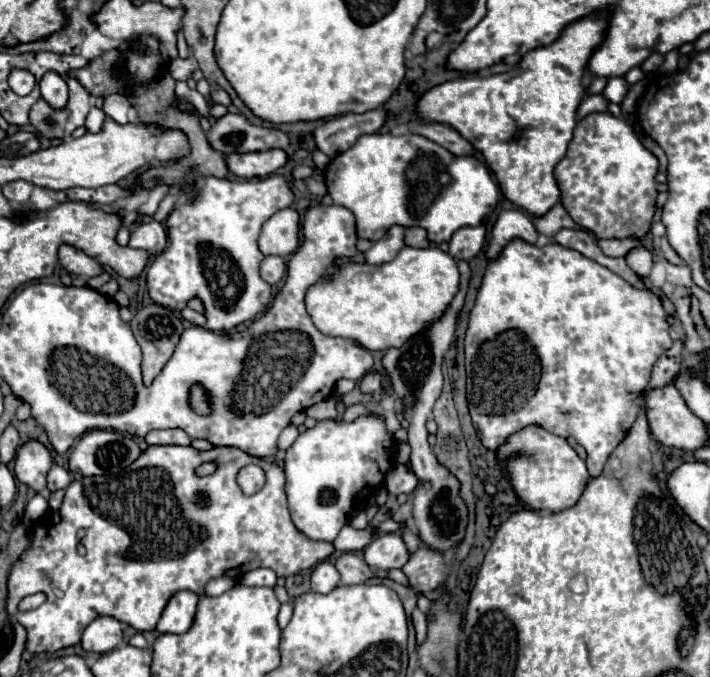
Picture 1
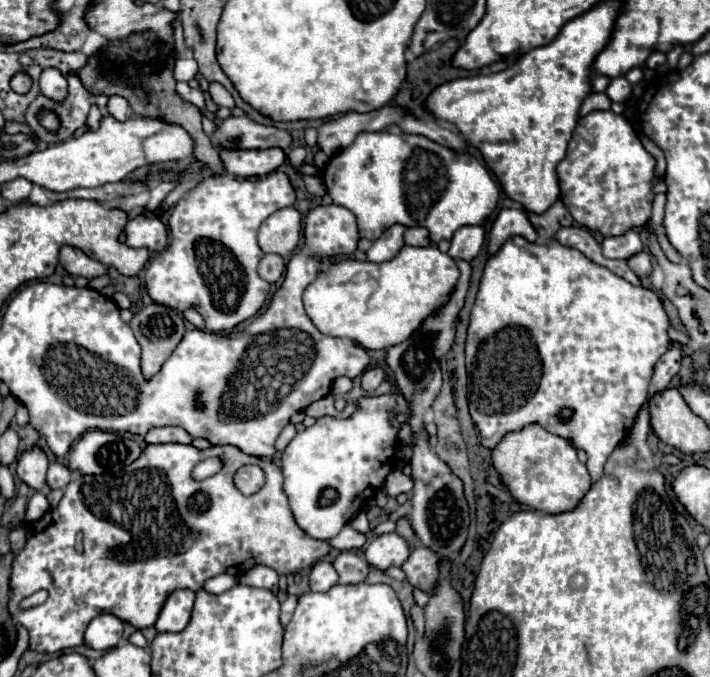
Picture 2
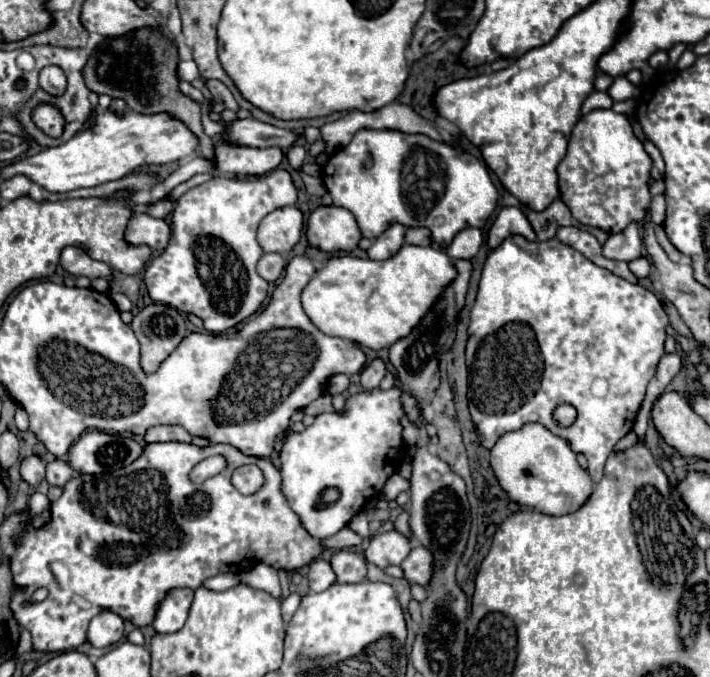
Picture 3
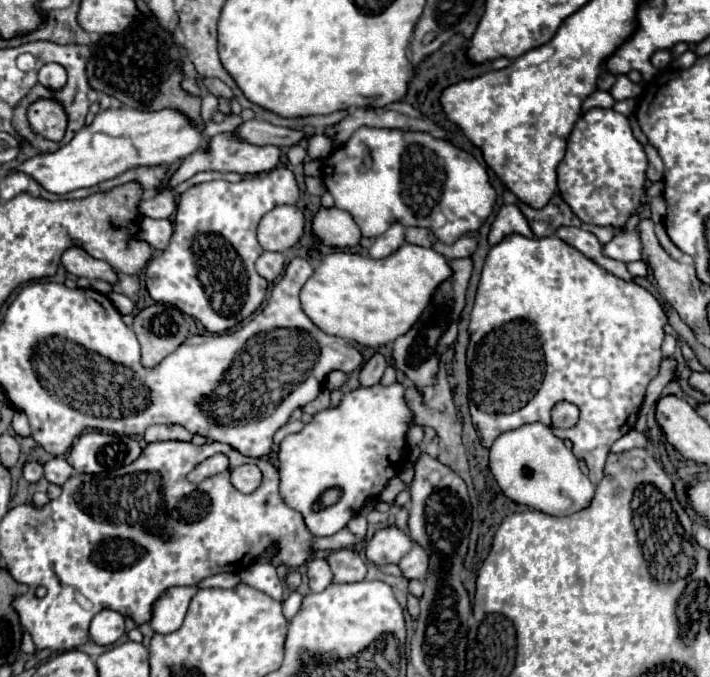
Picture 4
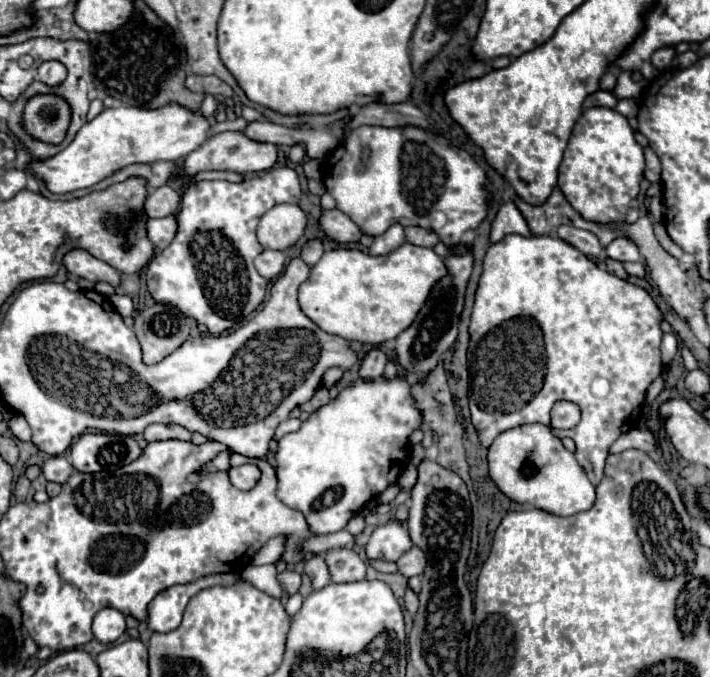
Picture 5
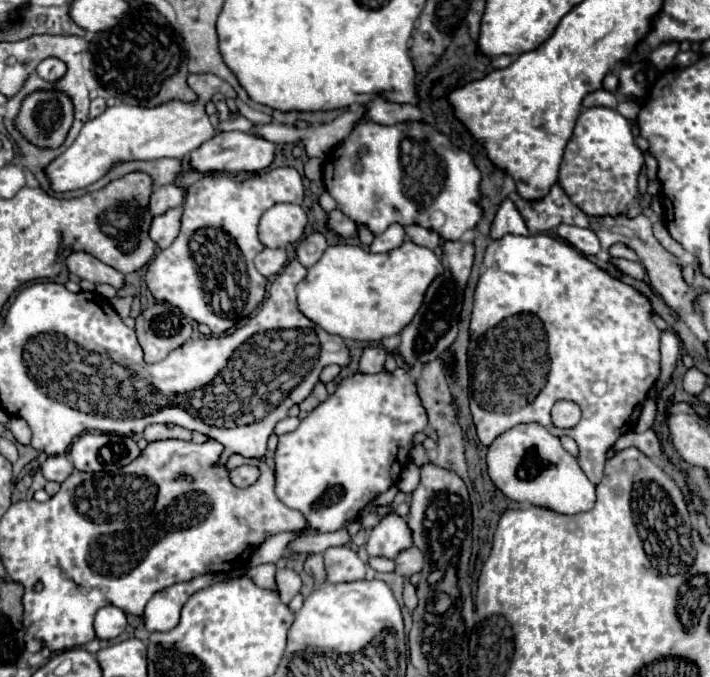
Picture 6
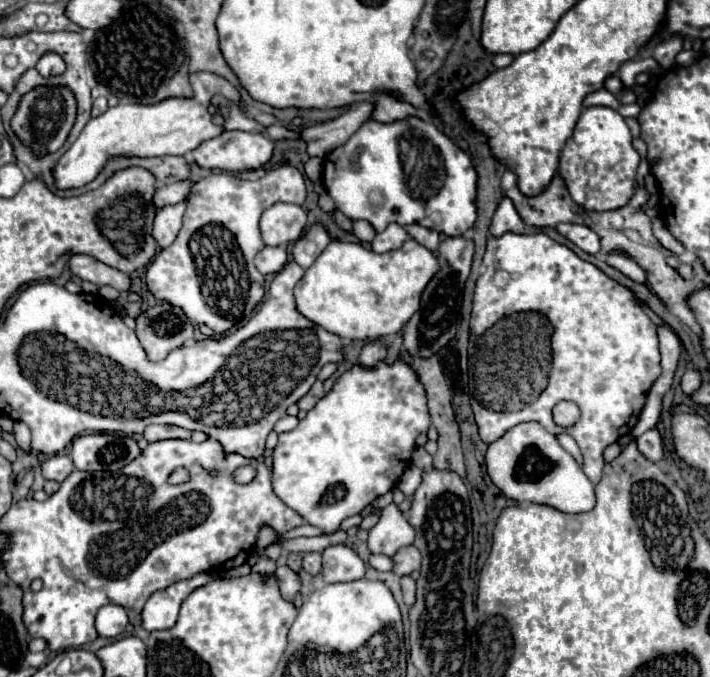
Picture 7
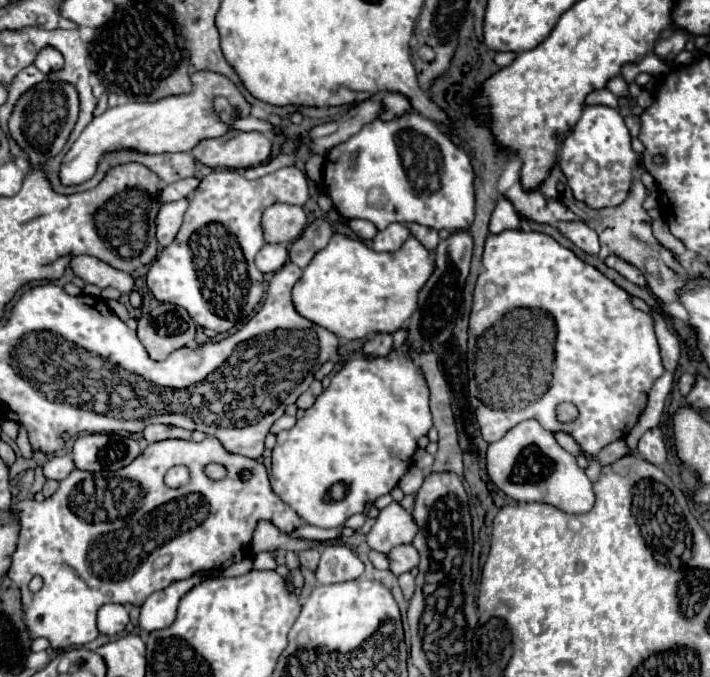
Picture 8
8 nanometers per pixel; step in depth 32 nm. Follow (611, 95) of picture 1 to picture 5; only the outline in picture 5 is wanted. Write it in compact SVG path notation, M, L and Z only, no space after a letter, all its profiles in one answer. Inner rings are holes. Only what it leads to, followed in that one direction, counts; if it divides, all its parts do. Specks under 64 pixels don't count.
M618 72L618 84L614 88L614 96L616 98L640 98L640 90L638 90L638 82L632 80L632 72Z

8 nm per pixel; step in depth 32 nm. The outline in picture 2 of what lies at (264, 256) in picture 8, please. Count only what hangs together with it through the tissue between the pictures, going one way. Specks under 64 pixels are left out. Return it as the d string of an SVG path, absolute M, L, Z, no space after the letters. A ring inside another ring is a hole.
M264 254L264 258L258 264L258 274L270 284L274 284L284 270L286 270L286 262L278 254Z

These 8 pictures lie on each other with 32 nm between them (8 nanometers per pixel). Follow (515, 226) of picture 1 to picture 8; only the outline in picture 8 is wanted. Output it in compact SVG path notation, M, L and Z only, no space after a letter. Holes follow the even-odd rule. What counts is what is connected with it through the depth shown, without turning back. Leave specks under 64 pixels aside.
M500 198L494 212L492 212L492 218L490 218L490 232L498 234L502 230L510 230L510 228L520 228L520 218L514 210L514 206L510 204L508 198Z

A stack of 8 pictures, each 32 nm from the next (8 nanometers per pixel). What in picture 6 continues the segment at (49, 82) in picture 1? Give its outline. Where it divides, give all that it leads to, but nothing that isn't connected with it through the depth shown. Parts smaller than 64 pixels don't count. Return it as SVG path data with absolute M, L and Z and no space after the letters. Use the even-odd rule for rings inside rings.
M50 56L50 58L44 58L44 60L38 64L36 74L38 74L40 78L44 78L44 80L58 80L58 78L62 78L62 76L66 74L66 64L64 64L62 60Z

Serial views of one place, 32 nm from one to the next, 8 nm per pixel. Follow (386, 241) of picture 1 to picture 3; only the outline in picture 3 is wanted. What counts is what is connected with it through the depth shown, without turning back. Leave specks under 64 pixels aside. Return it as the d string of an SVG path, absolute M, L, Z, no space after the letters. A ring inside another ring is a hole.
M392 224L382 236L378 236L374 240L374 244L368 250L368 258L372 258L372 260L386 260L392 254L396 254L398 248L404 244L404 232L406 232L406 226Z

